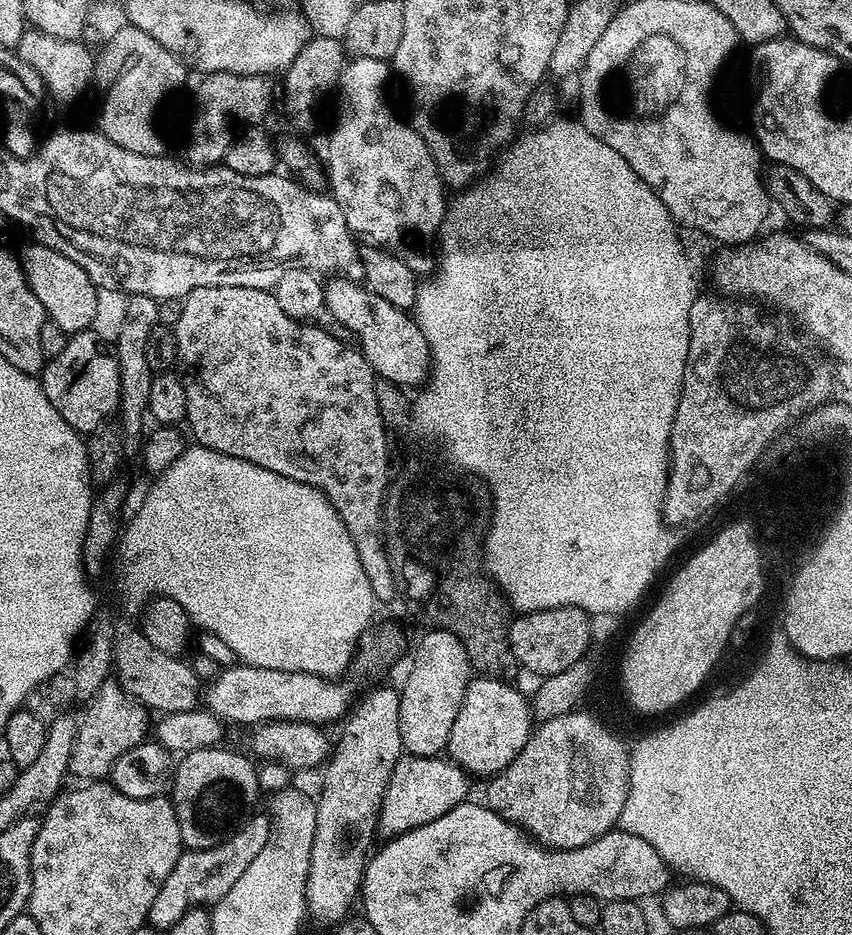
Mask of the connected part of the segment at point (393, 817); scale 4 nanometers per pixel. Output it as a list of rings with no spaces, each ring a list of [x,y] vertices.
[[[401,755],[394,766],[394,774],[390,774],[390,782],[382,798],[379,835],[384,838],[400,836],[412,828],[426,826],[426,822],[434,822],[434,818],[442,818],[442,814],[454,810],[454,806],[469,799],[468,780],[470,781],[469,773],[443,755]]]

